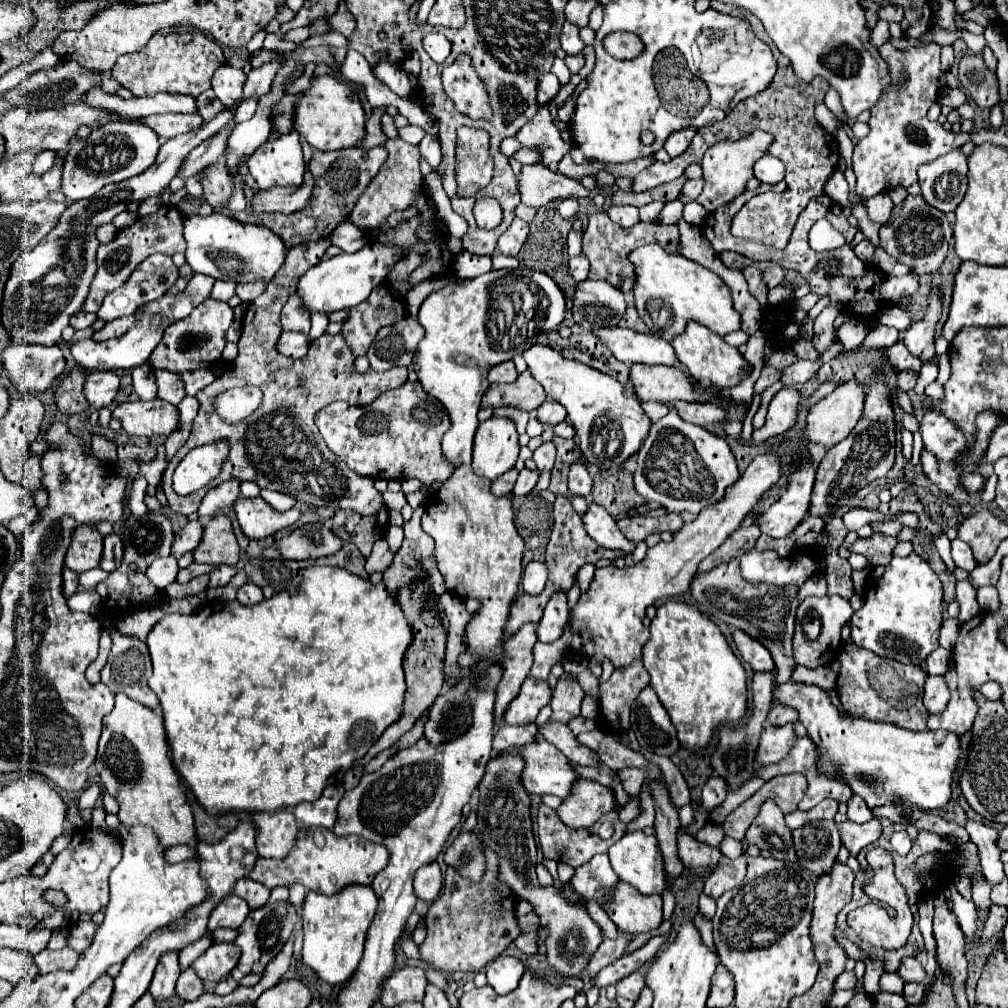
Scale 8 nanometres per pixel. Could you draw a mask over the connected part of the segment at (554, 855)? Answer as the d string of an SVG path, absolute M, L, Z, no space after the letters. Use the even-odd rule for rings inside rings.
M541 804L538 808L537 823L537 835L539 835L539 843L541 843L543 857L545 857L545 859L555 859L555 861L567 863L567 865L571 865L571 867L579 867L579 865L587 863L587 861L589 861L593 855L597 855L597 853L607 853L609 847L611 847L613 843L617 843L617 841L625 835L625 823L621 823L621 821L617 819L617 811L603 815L603 817L601 817L595 825L591 825L589 829L567 829L567 825L559 821L559 817L554 809L549 808L545 804ZM605 821L609 821L609 823L613 825L613 829L615 829L615 831L613 831L613 837L607 839L607 841L599 837L599 827L601 827L601 823L605 823Z

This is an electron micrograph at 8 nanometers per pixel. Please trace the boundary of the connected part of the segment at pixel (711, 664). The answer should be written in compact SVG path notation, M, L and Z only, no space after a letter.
M667 601L657 609L655 619L651 621L651 637L647 645L643 647L645 657L645 669L651 675L651 687L655 689L659 701L667 709L671 723L677 729L677 737L683 749L691 751L693 755L699 755L713 739L713 731L725 723L739 723L747 713L747 675L741 665L741 661L731 651L725 635L719 631L719 627L697 607L691 607L687 603L675 603Z

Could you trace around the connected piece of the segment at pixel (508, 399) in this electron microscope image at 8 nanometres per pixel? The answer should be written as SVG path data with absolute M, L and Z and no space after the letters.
M525 371L513 383L489 385L487 393L483 395L481 407L487 409L487 407L505 405L505 407L521 409L521 411L535 411L545 399L547 397L545 397L545 391L541 389L541 385L535 383L535 379L531 377L529 371Z

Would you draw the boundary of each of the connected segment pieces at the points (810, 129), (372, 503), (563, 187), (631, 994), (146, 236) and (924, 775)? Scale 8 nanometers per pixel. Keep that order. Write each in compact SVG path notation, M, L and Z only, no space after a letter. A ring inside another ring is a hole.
M791 67L779 69L767 89L759 91L757 95L749 97L747 101L741 101L731 113L727 113L727 117L723 121L701 127L685 153L671 159L669 163L655 161L651 167L643 169L633 179L633 191L639 193L639 191L647 191L657 185L675 181L677 177L683 175L687 165L701 163L705 151L719 141L739 141L745 135L751 135L753 131L771 133L773 143L769 145L769 153L779 157L787 167L787 175L785 175L787 191L783 191L783 193L768 191L751 197L751 201L747 205L743 205L743 209L733 217L731 233L735 237L765 243L773 249L785 249L799 213L805 209L805 205L811 199L823 195L825 183L829 181L831 173L835 173L837 163L839 163L837 139L833 135L829 135L813 117L815 105L825 99L827 89L829 89L829 85L823 79L803 83L793 75Z
M329 239L311 241L293 247L279 273L269 281L267 291L259 295L253 303L249 303L245 319L243 319L243 333L239 339L239 355L231 367L231 381L239 385L257 385L263 391L263 405L255 411L255 415L247 417L237 425L223 423L213 413L213 399L217 393L217 381L201 389L195 397L199 401L199 413L193 421L189 441L177 451L173 461L167 465L163 473L163 491L167 495L169 507L175 513L191 515L199 509L201 499L207 495L209 489L221 485L229 479L239 481L255 481L259 487L281 491L295 501L311 503L315 507L333 507L333 509L351 509L359 515L373 515L379 507L383 507L383 499L373 487L373 477L363 477L359 473L351 473L331 449L327 449L325 441L319 437L319 431L313 423L313 417L319 409L333 401L347 401L349 405L369 405L387 389L401 387L407 381L407 367L395 367L383 373L373 369L365 373L357 373L353 369L353 355L345 345L341 335L324 333L319 339L311 342L306 356L300 359L287 359L277 353L277 339L279 339L279 313L287 299L295 293L297 279L313 265L323 259L323 253L331 245ZM217 439L227 439L231 445L229 459L223 465L223 473L211 481L207 487L191 493L191 495L177 495L173 491L173 471L187 455L189 449L205 443L213 443Z
M523 165L519 193L521 203L539 209L553 199L587 197L591 191L587 191L579 181L563 177L561 173L553 173L543 165Z
M635 971L635 973L627 975L627 977L623 977L615 987L617 987L617 995L635 1001L639 997L643 985L645 985L645 977L639 971Z
M161 205L157 213L153 215L145 215L139 217L131 227L121 229L113 241L99 245L97 249L97 265L99 271L91 283L89 295L83 303L83 311L91 311L97 313L99 305L103 303L105 295L109 295L111 291L119 289L119 285L123 285L123 281L127 281L127 277L131 277L131 273L135 271L135 267L144 261L145 257L149 257L151 253L174 254L183 253L185 251L185 241L183 241L183 213L175 207L175 205Z
M789 681L781 687L773 689L773 697L783 703L791 705L799 711L799 723L805 725L809 731L809 737L815 741L819 749L819 769L827 773L829 777L835 777L837 769L845 775L849 781L849 787L853 793L861 795L867 803L869 809L877 805L887 805L887 803L907 803L907 805L917 805L919 809L943 809L951 801L951 785L953 785L953 775L957 771L957 763L961 757L961 737L951 733L951 731L911 731L903 727L895 727L889 723L877 723L877 721L867 721L861 717L853 715L841 715L837 707L829 701L825 691L817 685L805 685L805 683L795 683Z

